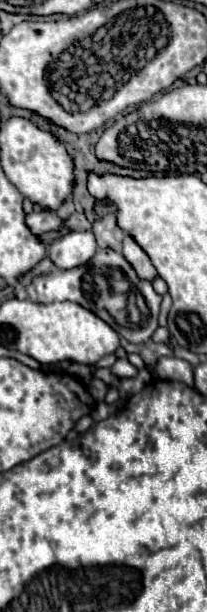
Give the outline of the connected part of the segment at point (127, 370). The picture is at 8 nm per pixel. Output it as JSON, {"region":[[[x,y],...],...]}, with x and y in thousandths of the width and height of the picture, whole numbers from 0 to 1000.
{"region":[[[565,587],[556,596],[536,600],[536,609],[575,619],[614,619],[614,616],[652,616],[662,603],[614,590],[614,587]]]}

